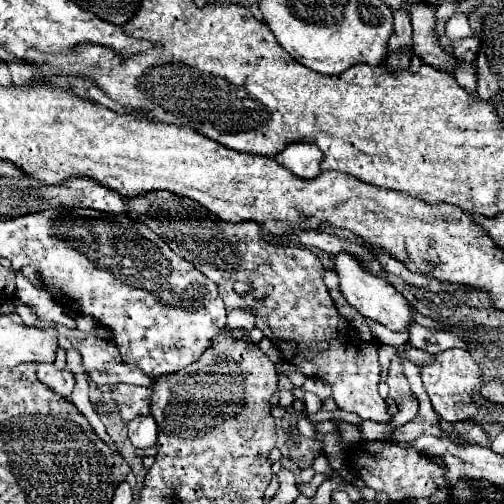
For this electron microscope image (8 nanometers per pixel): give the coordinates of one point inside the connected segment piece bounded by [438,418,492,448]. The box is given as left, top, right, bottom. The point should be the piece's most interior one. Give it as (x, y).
(472, 432)

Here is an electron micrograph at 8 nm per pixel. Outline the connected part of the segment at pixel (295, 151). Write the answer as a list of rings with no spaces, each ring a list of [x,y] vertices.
[[[290,144],[276,154],[276,162],[288,168],[294,176],[304,180],[314,180],[320,174],[322,152],[314,144]]]

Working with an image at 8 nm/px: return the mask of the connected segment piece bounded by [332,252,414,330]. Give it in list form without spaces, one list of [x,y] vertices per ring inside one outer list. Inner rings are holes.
[[[340,252],[332,258],[334,262],[334,272],[340,278],[340,292],[344,294],[344,298],[348,300],[350,306],[354,306],[362,316],[384,324],[390,330],[408,330],[408,326],[414,322],[408,302],[404,300],[404,296],[400,292],[396,292],[386,280],[370,274],[362,262],[348,252]]]

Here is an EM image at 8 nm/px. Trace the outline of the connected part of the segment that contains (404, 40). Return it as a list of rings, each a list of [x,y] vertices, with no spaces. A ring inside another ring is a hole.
[[[400,8],[400,10],[394,10],[394,34],[388,40],[388,50],[394,52],[408,44],[412,44],[412,26],[408,20],[408,12]]]

